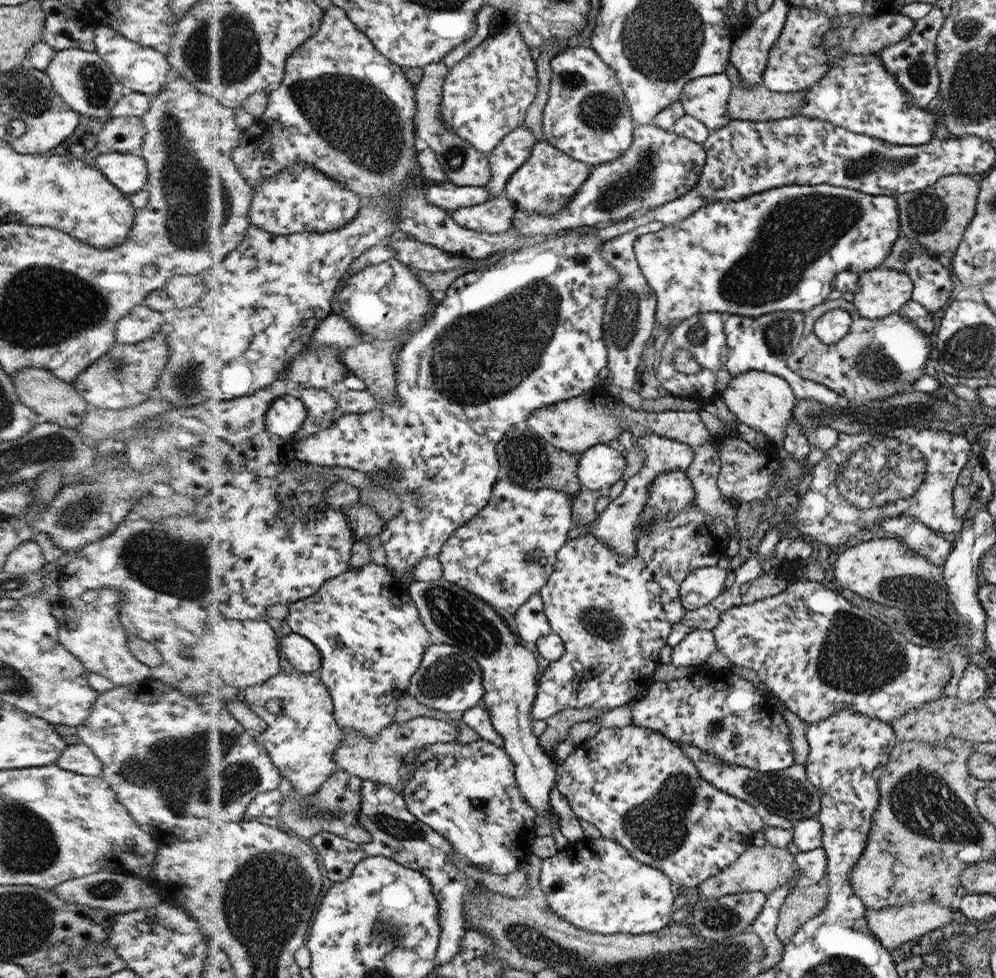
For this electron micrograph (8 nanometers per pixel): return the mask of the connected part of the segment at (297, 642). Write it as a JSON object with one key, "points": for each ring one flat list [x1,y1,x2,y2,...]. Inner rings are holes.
{"points":[[291,632,281,639,281,650,296,670,302,673,319,673,325,659,321,647,302,634]]}

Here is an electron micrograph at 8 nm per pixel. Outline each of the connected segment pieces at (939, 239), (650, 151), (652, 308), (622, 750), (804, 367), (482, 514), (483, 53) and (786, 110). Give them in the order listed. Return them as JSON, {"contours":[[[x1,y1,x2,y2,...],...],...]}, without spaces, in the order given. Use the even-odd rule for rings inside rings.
{"contours":[[[950,174,925,189,895,195,901,234,917,240,925,250,948,258,960,246,965,230,975,217,979,192,980,184,969,175]],[[639,125,634,130,631,148,612,162,596,165,580,190,568,205,552,214,531,213,516,207,512,230,519,238,550,238,562,230,593,225,611,224,624,220,638,211,648,211,668,201,682,198,699,181,706,153,703,143,683,137,656,125]],[[654,220,603,243,603,250,601,250,603,257,621,274,621,282,608,295,605,317,602,318,609,362,608,366,600,372,601,385,614,384,629,389,636,382,636,372,638,372,636,368,640,366,640,356,644,356,645,348,653,336,657,322,657,295,649,286,649,281,637,262,636,242,643,234,658,232,663,228,663,222]],[[630,725,616,728,604,728,591,739,585,740,575,746,573,753,561,765,557,766,557,788,558,791,568,801,570,808,578,819,586,820,594,824,602,833,606,840,620,843,622,847,630,851,634,858,646,863,648,866,656,867,658,870,669,875,675,887,698,887,704,880,718,874,724,868,732,865,742,853,756,843,756,834,763,832,766,828,763,817,759,809,743,802,741,799,728,795,721,788,714,787,714,784,707,782,701,776,701,772,694,767,692,759,685,755,681,748,674,742,667,739,662,733,650,730,638,725]],[[840,298,805,312,805,337,794,348,789,366,790,370,802,378,822,384,860,405,907,392,918,380,918,376,924,376,928,358,930,338,924,336,916,324,899,313,880,319,862,318,853,302],[832,309,842,309,850,313,852,324,840,341,829,345,816,337,813,326]],[[500,475,494,483,489,504,461,526,443,546,439,559,444,564,445,579,481,598,508,624,508,618,515,616,517,610,544,588,552,576,556,554,565,545,566,534,572,526,572,511,572,496,568,496,566,491,554,487,530,490,511,481,506,475]],[[511,22,504,31,485,38,472,53,451,69,445,85,443,119,459,137,468,139,480,152,488,155,488,152,501,144,504,137,524,122,526,108,536,98,536,82,536,64,530,54,528,43,521,35,518,23]],[[728,62,725,73,733,82,733,94,727,105,730,120,766,122,798,115,806,90,793,93,772,92,764,86,748,87,742,83,738,69]]]}

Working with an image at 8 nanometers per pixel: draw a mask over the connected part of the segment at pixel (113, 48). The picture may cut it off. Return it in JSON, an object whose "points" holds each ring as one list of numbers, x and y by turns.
{"points":[[96,26,94,37,95,51,104,59,114,76,121,82,126,91,137,91,152,95,154,98,167,84,167,72,170,68,167,55,156,51,154,47,142,46,126,38,118,30,109,26]]}

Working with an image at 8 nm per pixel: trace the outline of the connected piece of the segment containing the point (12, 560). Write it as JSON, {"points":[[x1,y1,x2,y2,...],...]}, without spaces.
{"points":[[33,539,23,542,9,554,4,563,3,571,12,574,40,571,46,560,40,545]]}

